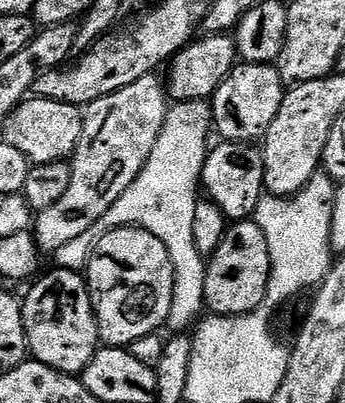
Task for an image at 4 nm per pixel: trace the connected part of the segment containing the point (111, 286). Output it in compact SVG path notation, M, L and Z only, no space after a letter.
M119 227L106 233L106 237L98 241L94 253L88 259L86 282L101 344L126 349L138 341L138 337L159 332L167 324L170 305L174 301L174 269L170 253L166 253L166 245L162 245L154 233L141 227Z

